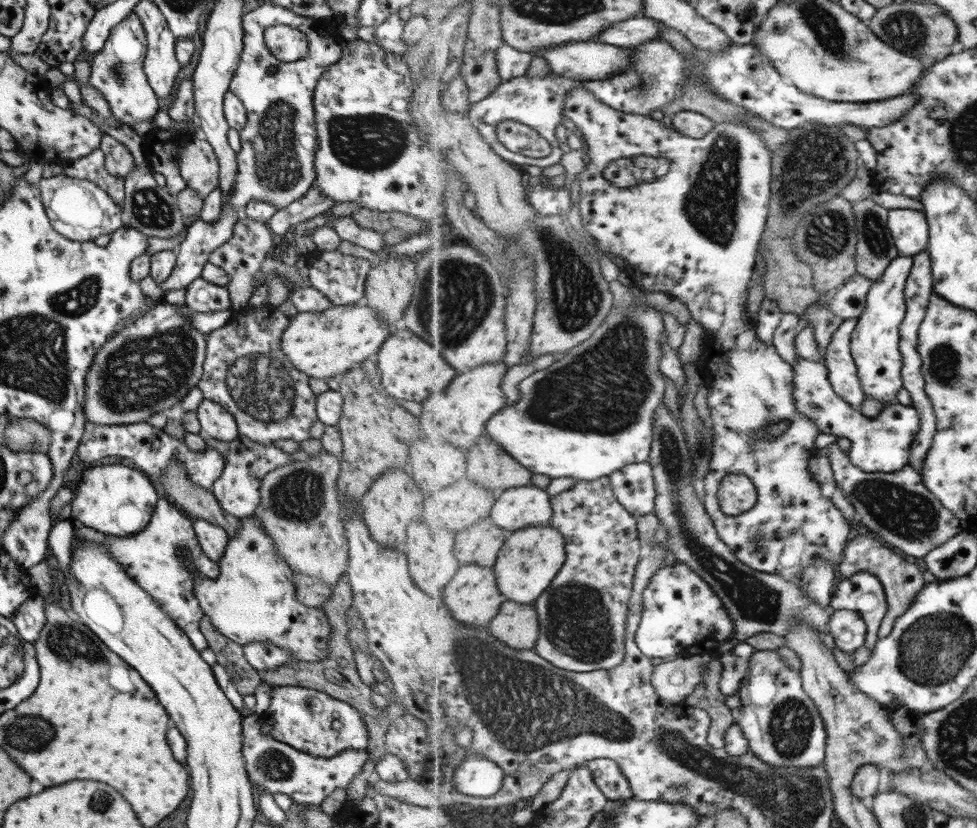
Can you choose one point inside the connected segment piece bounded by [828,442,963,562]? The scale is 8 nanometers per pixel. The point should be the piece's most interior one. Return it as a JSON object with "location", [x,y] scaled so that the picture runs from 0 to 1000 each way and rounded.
{"location":[919,612]}

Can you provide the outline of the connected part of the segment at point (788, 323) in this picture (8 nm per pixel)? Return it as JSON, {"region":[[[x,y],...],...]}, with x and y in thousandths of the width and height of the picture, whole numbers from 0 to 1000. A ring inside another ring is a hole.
{"region":[[[803,377],[800,382],[800,388],[795,395],[791,417],[794,419],[796,428],[808,437],[810,442],[816,440],[816,406],[823,396],[822,384],[816,379]]]}

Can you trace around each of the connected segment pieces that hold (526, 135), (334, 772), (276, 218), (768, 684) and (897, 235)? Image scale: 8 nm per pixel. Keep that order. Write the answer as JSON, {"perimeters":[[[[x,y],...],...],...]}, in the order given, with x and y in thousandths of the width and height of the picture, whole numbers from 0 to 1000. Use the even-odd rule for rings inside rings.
{"perimeters":[[[[519,144],[512,149],[511,169],[522,182],[544,191],[558,191],[565,185],[565,175],[545,152]]],[[[255,859],[249,866],[247,911],[255,944],[257,947],[261,946],[261,949],[264,949],[266,954],[270,954],[275,959],[280,960],[286,957],[296,961],[301,970],[327,972],[340,954],[344,952],[355,952],[357,943],[363,935],[367,935],[369,926],[376,918],[374,906],[351,907],[338,914],[318,913],[313,908],[308,908],[306,905],[298,903],[298,900],[292,899],[290,895],[279,893],[277,888],[272,886],[272,883],[265,882],[264,866],[265,864],[259,859]]],[[[318,223],[308,239],[301,242],[288,254],[282,254],[281,258],[277,260],[272,269],[274,277],[279,283],[290,284],[294,278],[300,278],[307,268],[316,266],[339,251],[342,244],[328,232],[327,226]]],[[[775,785],[768,797],[768,815],[762,819],[758,843],[758,876],[765,894],[768,894],[768,908],[788,924],[794,926],[835,926],[845,917],[847,884],[841,861],[834,847],[826,838],[821,825],[819,810],[814,812],[793,785]]],[[[912,252],[909,272],[922,308],[936,310],[950,302],[952,273],[945,254]]]]}

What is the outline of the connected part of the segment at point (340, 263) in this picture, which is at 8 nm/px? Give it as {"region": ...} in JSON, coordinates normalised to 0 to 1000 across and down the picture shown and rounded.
{"region":[[[330,303],[314,325],[316,345],[325,350],[341,368],[360,368],[371,364],[373,338],[380,324],[378,315],[368,310],[351,308],[347,303]]]}

